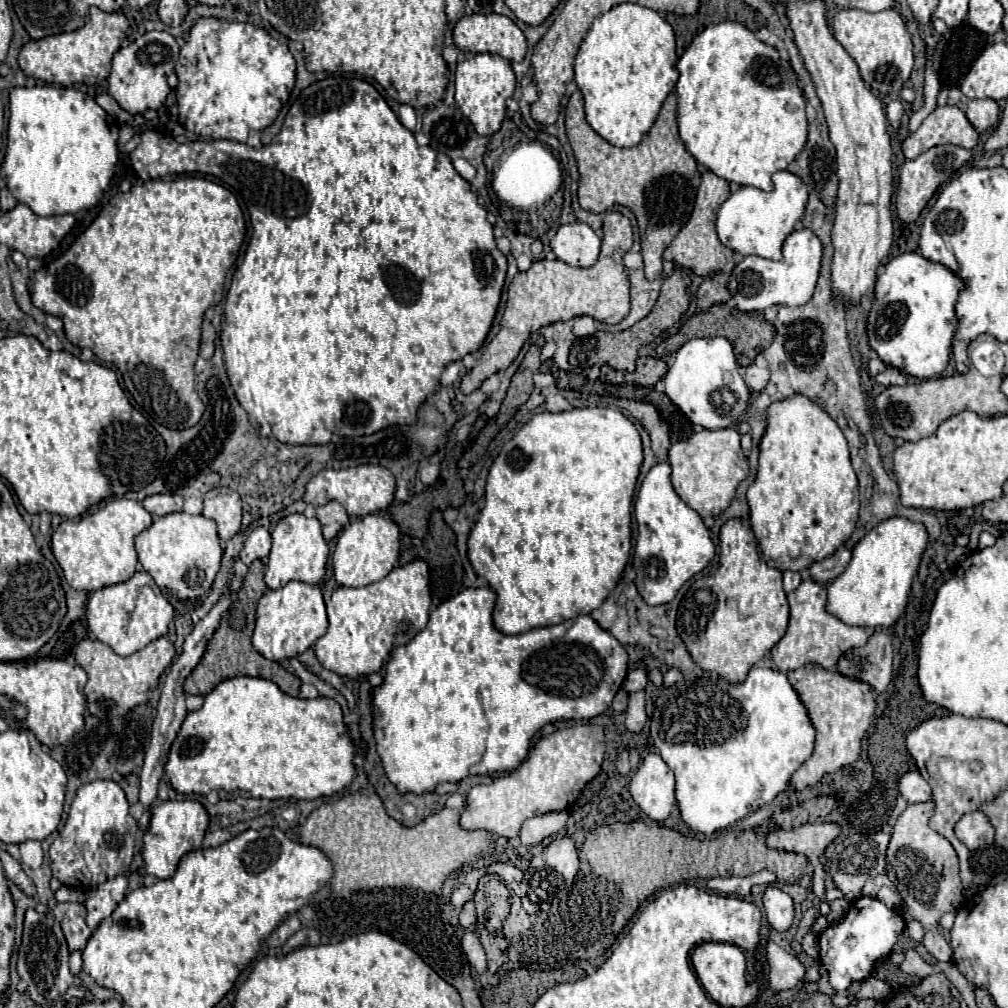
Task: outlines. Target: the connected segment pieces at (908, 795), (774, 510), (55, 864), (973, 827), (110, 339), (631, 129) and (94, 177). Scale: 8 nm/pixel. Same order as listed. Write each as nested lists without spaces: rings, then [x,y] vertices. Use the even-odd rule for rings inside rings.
[[[918,770],[914,772],[906,772],[900,780],[900,794],[908,800],[908,804],[918,804],[918,802],[926,802],[932,798],[930,792],[930,784],[920,776]]]
[[[792,396],[770,406],[768,428],[760,442],[758,462],[756,480],[748,488],[748,506],[762,562],[782,572],[802,572],[810,568],[810,564],[834,554],[852,536],[860,510],[858,480],[850,464],[850,450],[842,430],[820,406],[802,396]]]
[[[98,780],[78,790],[68,820],[60,830],[60,840],[50,846],[52,874],[64,886],[94,888],[114,876],[130,870],[136,852],[138,824],[130,816],[130,806],[124,790],[114,780]]]
[[[976,810],[976,812],[970,812],[958,820],[956,836],[970,850],[986,848],[986,846],[994,844],[994,826],[990,824],[988,816],[982,810]]]
[[[182,176],[176,180],[148,180],[144,184],[137,184],[126,194],[116,194],[98,214],[98,218],[90,224],[90,228],[70,246],[70,250],[60,256],[58,260],[54,260],[52,264],[48,264],[46,268],[38,270],[36,276],[32,276],[32,302],[34,306],[38,306],[40,310],[44,310],[46,314],[54,314],[58,318],[62,318],[64,322],[64,332],[66,338],[80,346],[80,348],[90,348],[100,360],[114,364],[124,378],[124,384],[128,388],[128,392],[132,394],[132,398],[146,410],[152,412],[154,420],[160,422],[166,428],[192,428],[204,412],[204,404],[196,394],[194,388],[194,362],[198,358],[198,348],[200,348],[200,332],[202,332],[202,318],[204,312],[210,306],[216,306],[222,300],[222,292],[224,292],[224,280],[226,280],[226,272],[232,268],[232,264],[238,258],[240,246],[244,242],[244,234],[246,234],[246,222],[244,222],[244,214],[242,208],[236,200],[236,196],[226,190],[224,186],[206,180],[206,178],[198,178],[198,176]]]
[[[618,4],[610,8],[606,14],[594,20],[588,30],[584,42],[580,44],[576,64],[574,64],[574,80],[586,102],[586,120],[588,124],[610,144],[620,148],[630,148],[640,144],[640,140],[648,134],[658,112],[666,100],[666,96],[674,90],[678,80],[676,70],[676,36],[672,26],[660,18],[656,10],[644,8],[640,4]]]
[[[34,86],[34,88],[14,88],[10,92],[10,120],[8,120],[8,144],[6,144],[6,154],[4,154],[4,162],[2,162],[2,174],[6,174],[6,184],[8,190],[12,192],[12,196],[20,202],[26,204],[34,214],[38,216],[56,216],[56,214],[76,214],[78,210],[90,210],[98,204],[98,200],[104,196],[104,190],[108,188],[112,176],[114,176],[114,166],[118,162],[118,126],[114,124],[114,120],[106,114],[106,110],[102,110],[94,98],[90,98],[88,94],[82,94],[80,90],[74,88],[56,88],[56,86]]]

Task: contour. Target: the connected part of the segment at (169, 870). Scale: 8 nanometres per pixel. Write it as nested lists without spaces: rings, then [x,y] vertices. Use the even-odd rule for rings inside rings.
[[[166,800],[166,802],[156,802],[152,806],[152,820],[150,828],[142,838],[142,860],[144,860],[144,874],[154,874],[158,878],[170,878],[178,862],[184,854],[198,850],[202,846],[206,828],[208,828],[210,816],[206,808],[198,800]]]

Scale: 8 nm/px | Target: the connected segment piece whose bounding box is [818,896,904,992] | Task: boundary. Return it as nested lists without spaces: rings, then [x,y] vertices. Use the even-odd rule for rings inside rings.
[[[860,896],[854,900],[848,914],[840,922],[830,924],[818,938],[820,960],[828,970],[830,984],[836,988],[836,992],[844,992],[854,980],[868,978],[870,966],[892,952],[892,946],[896,944],[902,930],[904,920],[894,908],[888,908],[884,902],[870,896]]]

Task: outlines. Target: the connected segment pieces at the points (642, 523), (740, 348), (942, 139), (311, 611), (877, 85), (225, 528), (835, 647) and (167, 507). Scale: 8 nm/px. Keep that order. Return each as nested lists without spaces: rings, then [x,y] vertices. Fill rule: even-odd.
[[[668,462],[652,466],[634,502],[638,522],[638,540],[634,550],[636,586],[644,602],[650,606],[670,602],[686,580],[710,564],[716,552],[700,514],[676,494],[670,482],[670,472],[672,468]]]
[[[716,304],[712,306],[708,312],[700,312],[694,314],[680,330],[676,336],[672,336],[666,344],[670,348],[670,352],[674,352],[676,348],[680,348],[684,342],[692,340],[692,338],[706,338],[706,336],[724,336],[730,338],[730,342],[734,342],[734,350],[738,354],[738,364],[750,364],[766,346],[770,346],[770,342],[774,340],[774,326],[770,322],[764,320],[762,312],[740,312],[738,308],[730,308],[728,304]]]
[[[938,106],[922,126],[910,134],[904,144],[904,156],[908,160],[918,158],[922,152],[930,150],[936,144],[956,144],[962,148],[974,148],[980,134],[968,122],[966,114],[956,106]]]
[[[292,580],[278,590],[268,590],[260,598],[252,644],[264,658],[280,662],[306,652],[326,630],[328,616],[320,588]]]
[[[858,8],[840,10],[832,20],[834,38],[846,48],[846,52],[856,60],[860,66],[862,80],[880,96],[888,100],[900,98],[900,90],[910,78],[914,66],[914,46],[902,16],[888,8],[882,12],[864,12]]]
[[[214,488],[204,498],[204,512],[206,518],[212,518],[218,524],[218,536],[222,540],[230,540],[234,534],[240,532],[242,520],[242,502],[238,492],[230,488]]]
[[[812,578],[802,580],[802,584],[788,594],[790,604],[790,626],[784,634],[784,638],[772,648],[772,660],[778,670],[790,672],[798,666],[804,666],[806,662],[816,662],[826,668],[834,668],[838,658],[850,650],[864,646],[870,638],[870,632],[862,626],[848,626],[842,620],[838,620],[834,614],[826,612],[826,586],[818,584]]]
[[[154,494],[144,498],[142,504],[152,516],[166,516],[172,512],[180,512],[184,498],[178,494]]]

